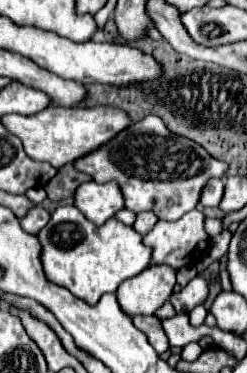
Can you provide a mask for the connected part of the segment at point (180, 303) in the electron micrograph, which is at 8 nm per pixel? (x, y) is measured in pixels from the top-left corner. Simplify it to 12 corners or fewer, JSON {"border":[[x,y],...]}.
{"border":[[196,276],[170,302],[188,314],[208,296],[206,280]]}

